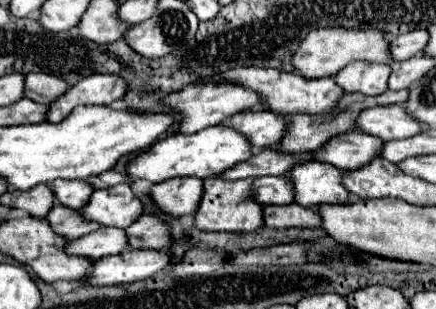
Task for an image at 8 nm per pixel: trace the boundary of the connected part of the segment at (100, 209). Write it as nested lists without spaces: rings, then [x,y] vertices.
[[[123,182],[105,190],[95,190],[81,212],[87,220],[99,222],[101,226],[127,228],[143,214],[143,202],[133,194],[129,182]]]

